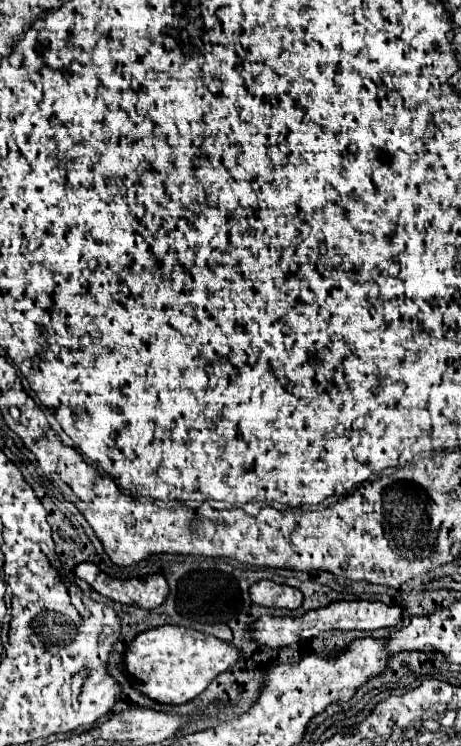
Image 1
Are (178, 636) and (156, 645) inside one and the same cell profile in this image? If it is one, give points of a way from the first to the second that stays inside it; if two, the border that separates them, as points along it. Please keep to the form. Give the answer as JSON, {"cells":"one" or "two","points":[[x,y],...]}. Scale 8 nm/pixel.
{"cells":"one","points":[[167,644]]}

